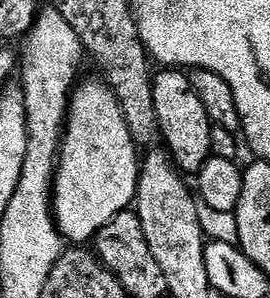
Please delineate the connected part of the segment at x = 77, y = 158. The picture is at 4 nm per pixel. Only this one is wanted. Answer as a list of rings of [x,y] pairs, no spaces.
[[[97,78],[90,82],[82,81],[72,92],[68,121],[61,139],[60,159],[53,178],[52,215],[62,239],[69,244],[92,243],[107,223],[115,220],[115,216],[124,210],[130,209],[137,196],[137,178],[141,174],[139,147],[133,143],[127,120],[123,120],[123,108],[119,108],[119,100],[109,83]]]

